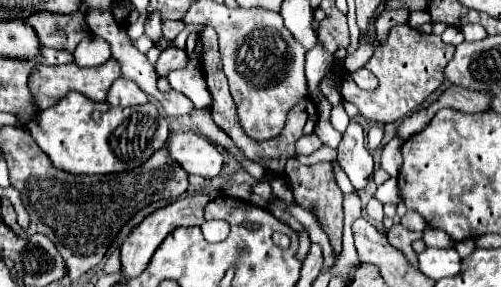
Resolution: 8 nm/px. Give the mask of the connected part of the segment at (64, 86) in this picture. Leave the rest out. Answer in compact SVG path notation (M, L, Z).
M109 58L105 64L95 66L95 68L81 68L77 64L63 64L63 66L39 66L35 68L35 72L29 76L29 90L33 92L35 104L43 110L43 108L51 108L55 106L63 96L67 96L71 90L77 90L81 94L85 94L87 98L95 100L95 102L103 102L107 100L107 92L111 88L111 84L121 76L121 68L119 62L115 58Z

